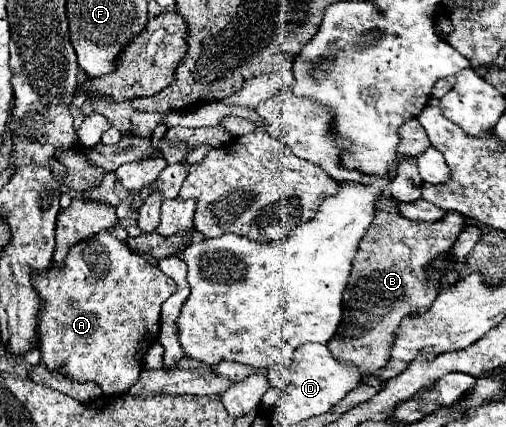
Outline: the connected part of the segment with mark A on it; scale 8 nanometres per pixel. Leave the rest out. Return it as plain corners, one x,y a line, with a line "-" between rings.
102,231
86,239
66,257
66,267
52,267
34,277
34,285
44,297
40,313
40,353
50,371
56,371
72,381
92,381
100,385
104,395
120,395
134,385
142,373
142,357
150,343
156,343
160,329
160,307
176,293
176,283
166,277
156,265
150,265
140,255
136,257
122,241
114,239
110,231

